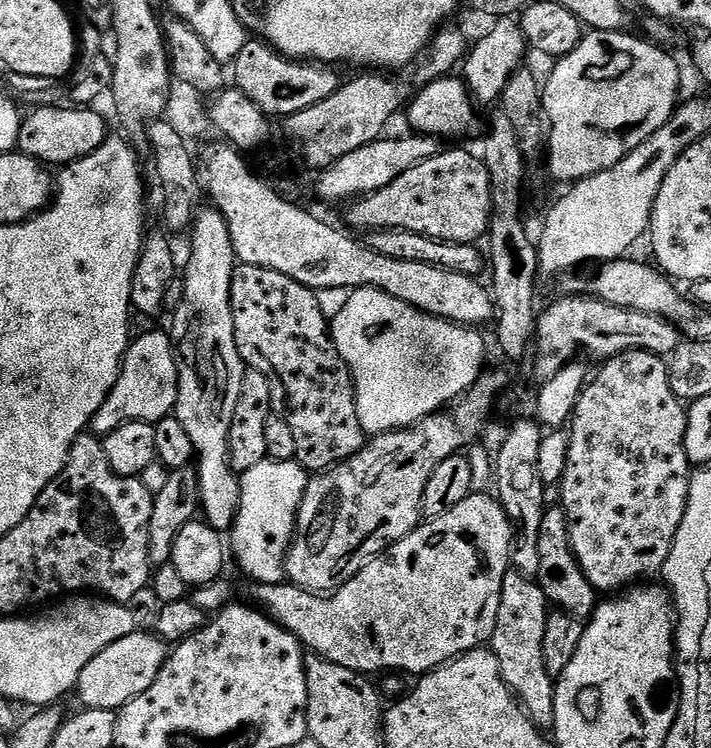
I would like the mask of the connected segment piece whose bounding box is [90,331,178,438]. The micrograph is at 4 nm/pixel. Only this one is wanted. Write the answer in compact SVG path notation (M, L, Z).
M167 331L144 332L137 340L135 337L129 343L114 390L110 390L106 402L102 402L98 414L94 414L91 431L103 438L126 422L141 420L147 424L155 424L157 420L173 415L177 398L178 366L171 335Z

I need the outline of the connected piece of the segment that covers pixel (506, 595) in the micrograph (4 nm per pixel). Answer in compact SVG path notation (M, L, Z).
M510 570L502 582L502 598L498 606L498 622L490 641L492 653L498 658L502 678L528 717L541 728L551 729L554 722L554 677L546 670L542 658L542 638L546 638L546 622L550 605L546 594L531 576Z

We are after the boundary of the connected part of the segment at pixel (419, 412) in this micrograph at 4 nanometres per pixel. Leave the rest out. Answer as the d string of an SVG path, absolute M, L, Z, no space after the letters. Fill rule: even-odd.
M354 288L346 306L330 320L332 340L356 382L356 405L362 430L369 437L398 428L408 428L433 416L460 399L485 371L484 340L472 326L455 324L440 316L430 316L414 306L377 288Z

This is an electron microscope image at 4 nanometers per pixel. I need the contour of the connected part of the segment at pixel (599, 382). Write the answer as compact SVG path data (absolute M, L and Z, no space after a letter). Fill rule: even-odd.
M630 350L618 354L614 358L603 361L600 373L593 375L580 393L576 408L572 411L570 431L567 433L569 452L566 458L565 472L558 483L560 490L559 503L568 518L570 526L570 544L576 555L580 569L586 574L590 586L594 586L600 594L619 594L641 582L651 581L659 577L664 570L666 558L670 558L670 550L674 546L674 538L678 534L678 526L682 526L682 518L686 514L688 491L692 481L692 472L686 454L686 422L688 409L685 401L674 394L674 386L670 382L668 362L663 356L655 356L646 350Z

